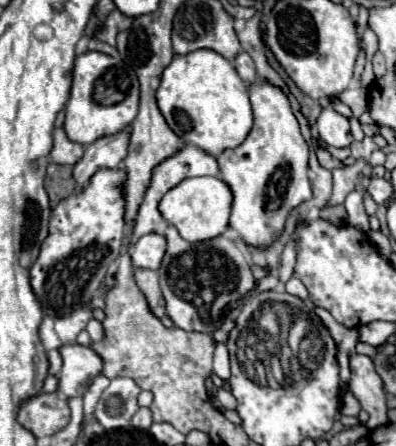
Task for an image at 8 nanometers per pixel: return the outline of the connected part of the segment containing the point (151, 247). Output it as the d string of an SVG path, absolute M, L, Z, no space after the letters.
M149 233L133 245L131 263L141 269L159 269L163 255L165 255L165 239L161 235Z

